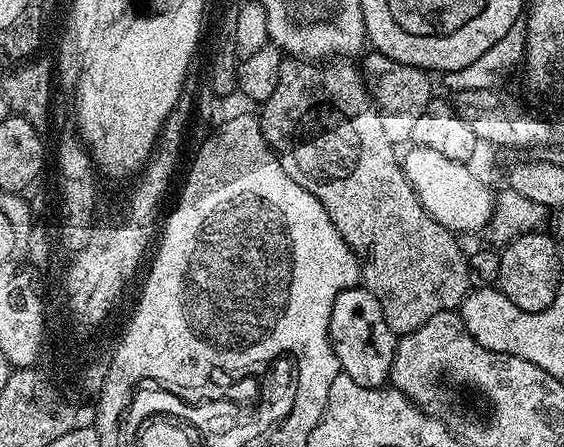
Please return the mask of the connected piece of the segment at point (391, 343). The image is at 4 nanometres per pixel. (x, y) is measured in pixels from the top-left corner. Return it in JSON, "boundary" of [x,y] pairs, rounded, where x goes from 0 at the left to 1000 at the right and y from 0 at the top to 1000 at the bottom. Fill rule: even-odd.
{"boundary":[[[631,640],[622,647],[605,649],[589,682],[587,707],[583,709],[583,761],[590,774],[596,801],[605,808],[605,826],[629,859],[645,864],[683,864],[691,852],[690,834],[697,821],[699,790],[704,783],[704,749],[691,727],[661,655],[644,640]]]}

